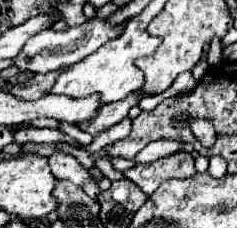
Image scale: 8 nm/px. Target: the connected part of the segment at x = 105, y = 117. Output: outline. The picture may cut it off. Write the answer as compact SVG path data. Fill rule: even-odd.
M134 91L132 95L128 95L128 97L122 99L122 101L106 103L106 105L104 105L104 111L100 111L100 115L96 115L96 119L92 119L92 123L78 123L78 127L84 129L84 131L88 131L90 135L96 135L96 133L100 133L100 131L116 125L118 121L122 121L122 119L128 115L130 107L138 105L138 103L142 101L142 97L146 97L146 95Z

